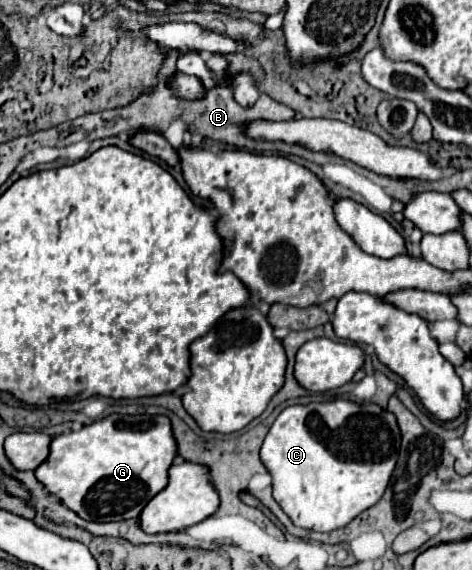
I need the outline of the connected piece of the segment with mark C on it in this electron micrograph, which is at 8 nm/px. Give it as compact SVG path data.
M332 398L326 402L284 408L264 438L260 458L272 476L274 498L290 520L306 530L332 532L348 526L352 518L372 508L382 498L392 478L392 470L396 468L400 440L400 428L390 410L384 410L374 402L356 404L352 400Z

